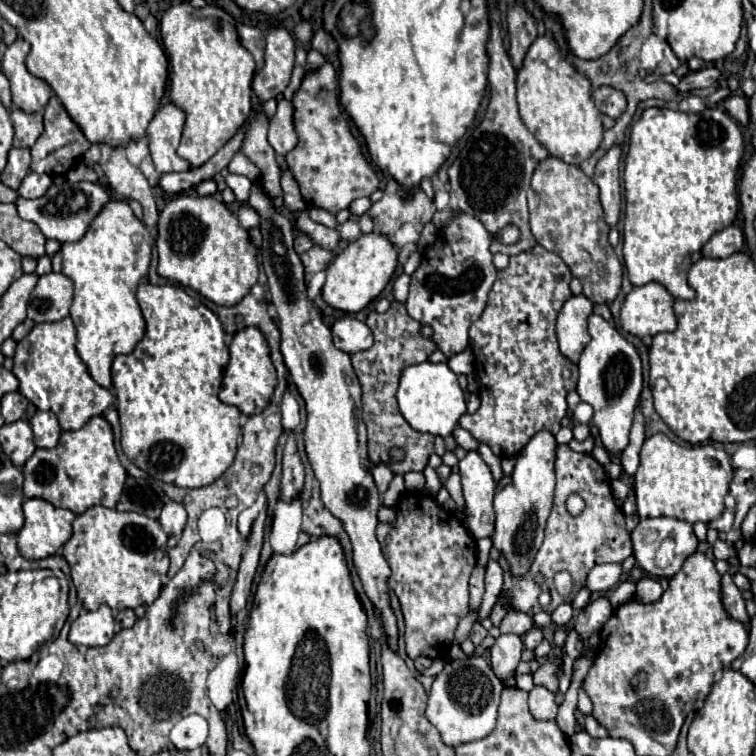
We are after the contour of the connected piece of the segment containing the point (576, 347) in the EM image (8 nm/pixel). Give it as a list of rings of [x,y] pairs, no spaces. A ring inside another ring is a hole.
[[[578,294],[566,300],[558,314],[556,334],[560,342],[560,352],[572,362],[578,362],[584,346],[590,342],[588,316],[592,314],[592,308],[594,304],[584,294]]]

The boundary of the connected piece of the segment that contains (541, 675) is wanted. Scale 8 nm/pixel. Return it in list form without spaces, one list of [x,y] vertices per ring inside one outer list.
[[[558,660],[542,664],[542,666],[534,672],[534,684],[546,686],[548,690],[556,692],[556,690],[558,690],[558,676],[556,676],[556,672],[558,672],[558,664],[560,664]]]

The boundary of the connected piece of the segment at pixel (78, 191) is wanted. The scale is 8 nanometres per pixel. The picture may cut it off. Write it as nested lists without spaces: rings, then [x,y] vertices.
[[[64,182],[60,186],[52,184],[46,190],[46,194],[40,196],[40,198],[34,198],[34,200],[18,198],[14,204],[16,204],[20,218],[34,222],[46,238],[52,238],[52,240],[58,240],[60,244],[64,244],[64,242],[80,240],[84,236],[88,224],[92,222],[92,218],[100,212],[100,208],[108,200],[110,200],[110,194],[106,190],[102,190],[100,184],[94,184],[94,182],[74,182],[74,184]]]

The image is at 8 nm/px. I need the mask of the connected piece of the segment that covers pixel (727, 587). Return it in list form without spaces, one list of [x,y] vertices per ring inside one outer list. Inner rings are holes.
[[[730,574],[722,576],[722,600],[724,600],[726,612],[732,618],[736,618],[740,622],[748,620],[748,614],[746,614],[746,608],[744,608],[744,598],[742,598],[738,586],[732,582]]]

